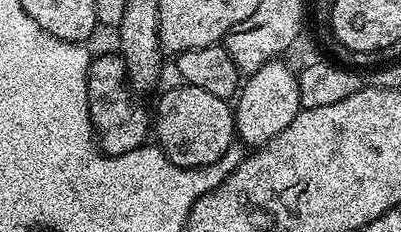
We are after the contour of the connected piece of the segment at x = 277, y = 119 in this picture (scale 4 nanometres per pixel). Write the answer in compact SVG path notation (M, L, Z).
M275 60L264 64L264 68L249 75L241 83L232 109L237 137L247 147L250 145L250 148L257 148L280 136L280 132L284 132L284 128L288 128L288 124L296 120L298 111L302 109L298 75L293 69L290 71L284 63L285 61Z

